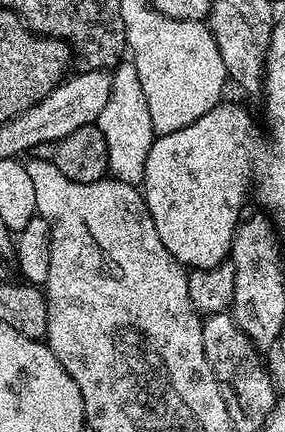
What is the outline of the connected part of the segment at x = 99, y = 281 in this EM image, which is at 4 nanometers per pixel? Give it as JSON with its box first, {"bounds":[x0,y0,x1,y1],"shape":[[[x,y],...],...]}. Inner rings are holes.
{"bounds":[25,157,203,333],"shape":[[[34,157],[25,162],[28,176],[32,178],[32,188],[36,194],[37,216],[51,228],[51,263],[48,279],[44,284],[46,306],[48,307],[48,327],[46,329],[104,329],[106,333],[140,333],[140,331],[202,331],[203,318],[195,309],[188,295],[188,273],[164,247],[156,227],[152,223],[150,206],[146,205],[143,194],[137,188],[117,179],[103,179],[92,183],[76,183],[68,179],[52,163]]]}

